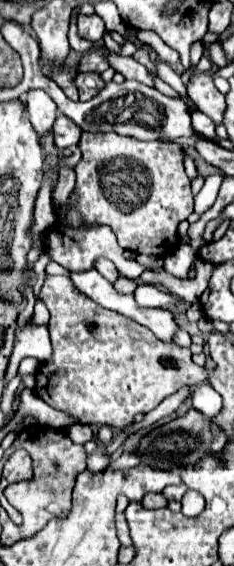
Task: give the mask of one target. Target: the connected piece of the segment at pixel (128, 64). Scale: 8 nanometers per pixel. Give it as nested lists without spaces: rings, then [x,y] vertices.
[[[106,51],[104,59],[110,63],[110,67],[120,71],[126,79],[136,79],[136,81],[144,81],[146,85],[152,85],[146,67],[140,65],[134,57],[122,57],[122,55],[114,55],[114,53]]]

